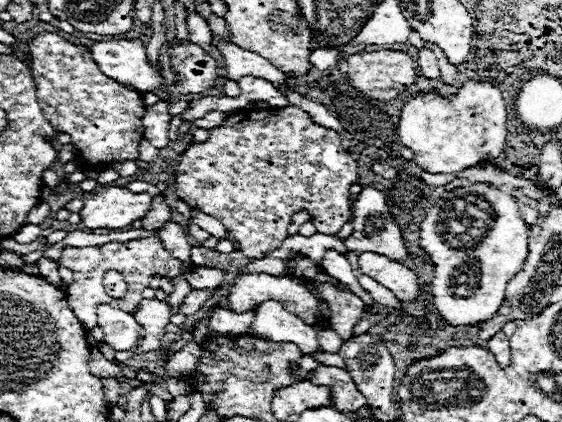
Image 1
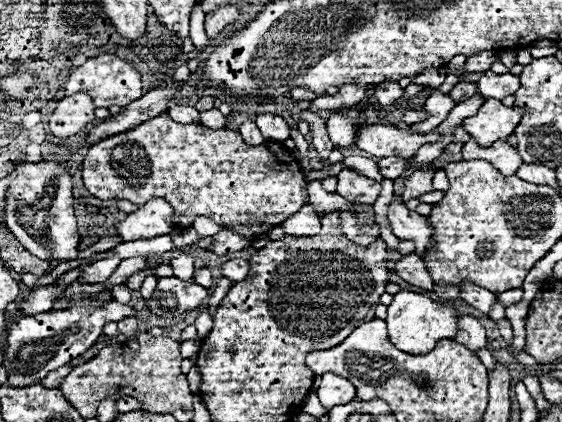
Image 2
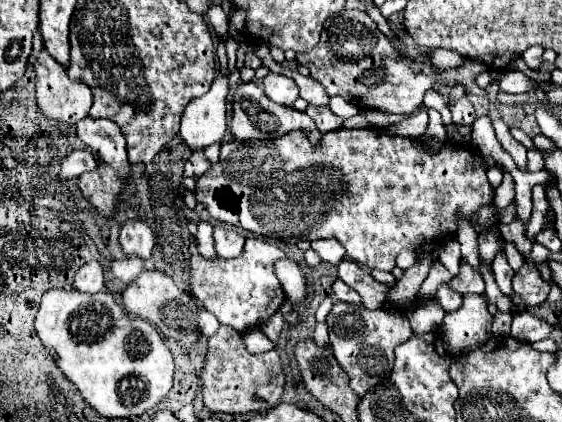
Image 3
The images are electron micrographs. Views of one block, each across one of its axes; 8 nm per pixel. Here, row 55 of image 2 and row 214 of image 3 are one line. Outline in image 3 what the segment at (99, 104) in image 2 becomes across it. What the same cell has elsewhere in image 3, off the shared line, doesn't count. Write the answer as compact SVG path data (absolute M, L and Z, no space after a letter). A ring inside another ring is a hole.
M86 116L76 124L76 134L86 146L90 146L98 154L98 160L100 160L98 170L86 172L86 174L80 176L78 188L90 200L90 204L98 208L98 212L102 216L112 216L114 206L116 206L116 196L118 196L118 192L122 188L122 180L128 176L128 170L130 170L128 168L128 158L126 158L124 136L122 136L118 124L114 124L114 120L92 118L92 116Z

